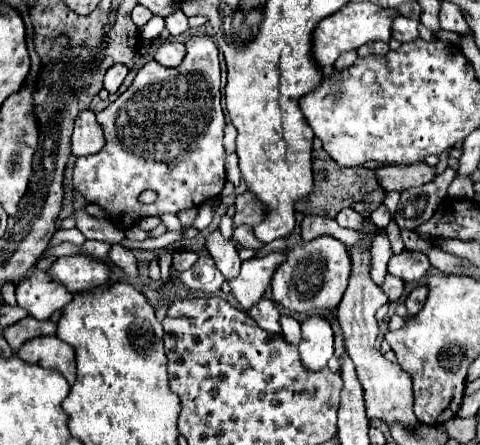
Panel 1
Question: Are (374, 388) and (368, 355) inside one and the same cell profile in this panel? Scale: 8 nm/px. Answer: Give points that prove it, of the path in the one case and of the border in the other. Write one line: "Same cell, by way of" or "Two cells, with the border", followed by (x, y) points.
Same cell, by way of (375, 372)

